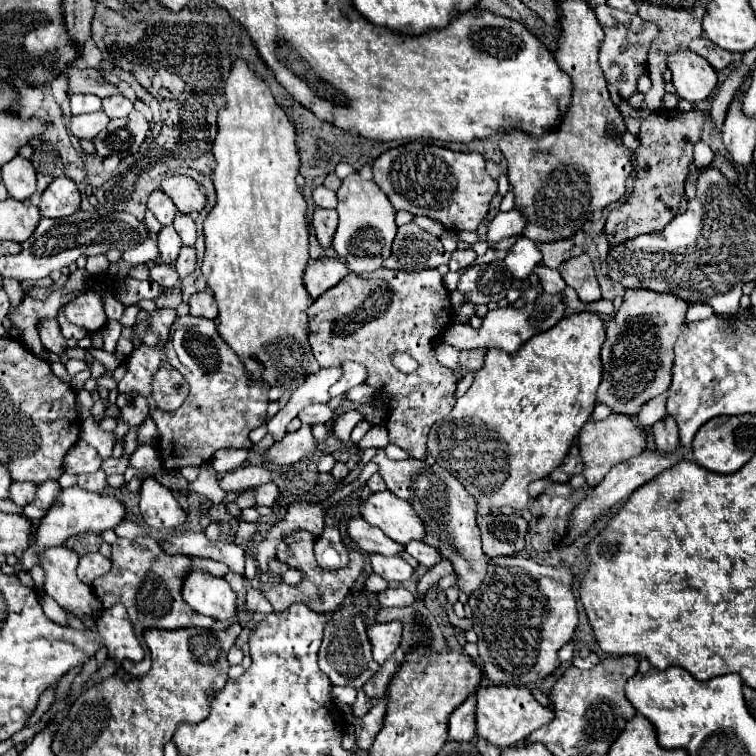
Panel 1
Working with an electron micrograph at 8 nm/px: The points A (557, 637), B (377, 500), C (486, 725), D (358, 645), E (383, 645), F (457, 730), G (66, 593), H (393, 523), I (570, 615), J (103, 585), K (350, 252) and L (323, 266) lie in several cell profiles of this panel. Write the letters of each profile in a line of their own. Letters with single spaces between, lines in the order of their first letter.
A I
B H
C
D
E
F
G
J
K
L

